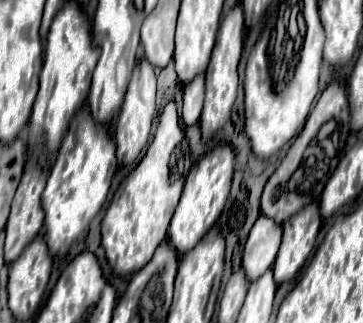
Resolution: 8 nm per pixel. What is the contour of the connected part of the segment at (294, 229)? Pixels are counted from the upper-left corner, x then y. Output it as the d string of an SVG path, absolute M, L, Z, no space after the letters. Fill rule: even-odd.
M316 204L306 206L304 210L300 210L282 224L284 228L282 246L272 268L276 284L290 282L302 270L310 252L314 250L320 226L322 218Z

